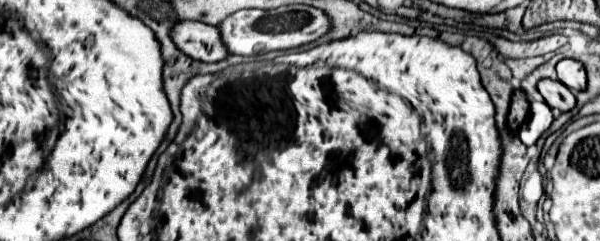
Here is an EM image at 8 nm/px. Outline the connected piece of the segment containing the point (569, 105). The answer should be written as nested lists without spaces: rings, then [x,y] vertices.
[[[541,79],[539,81],[539,91],[545,97],[547,105],[551,109],[559,109],[559,111],[571,111],[577,103],[575,95],[571,93],[571,89],[567,89],[561,81],[553,81],[553,79]]]

